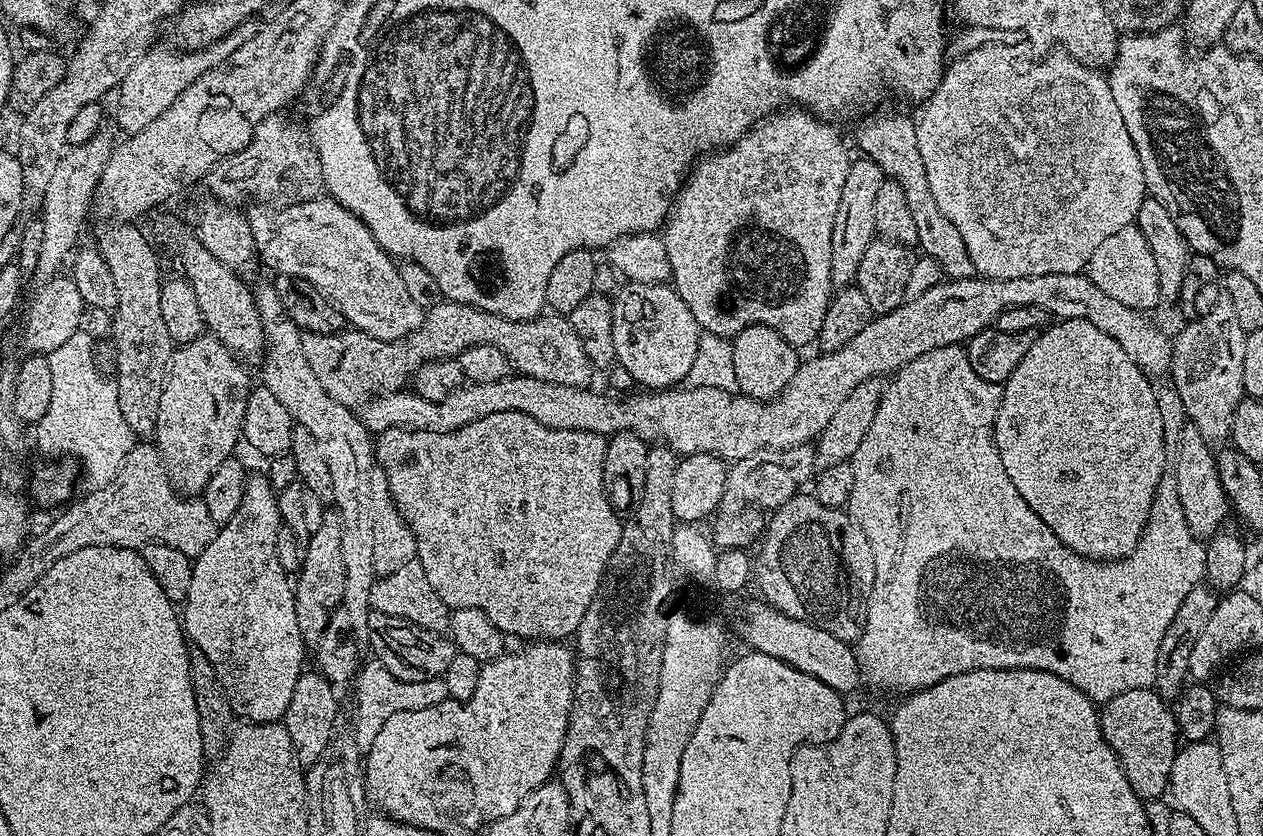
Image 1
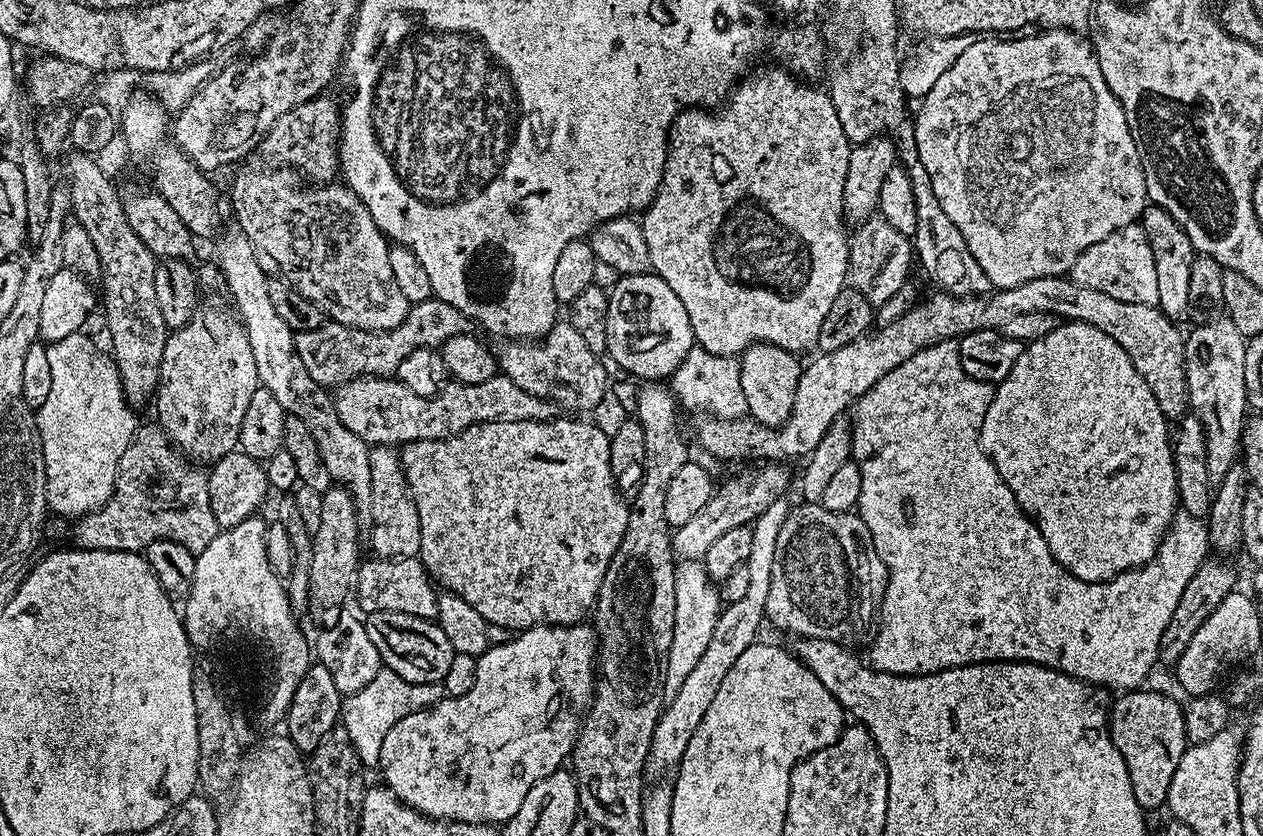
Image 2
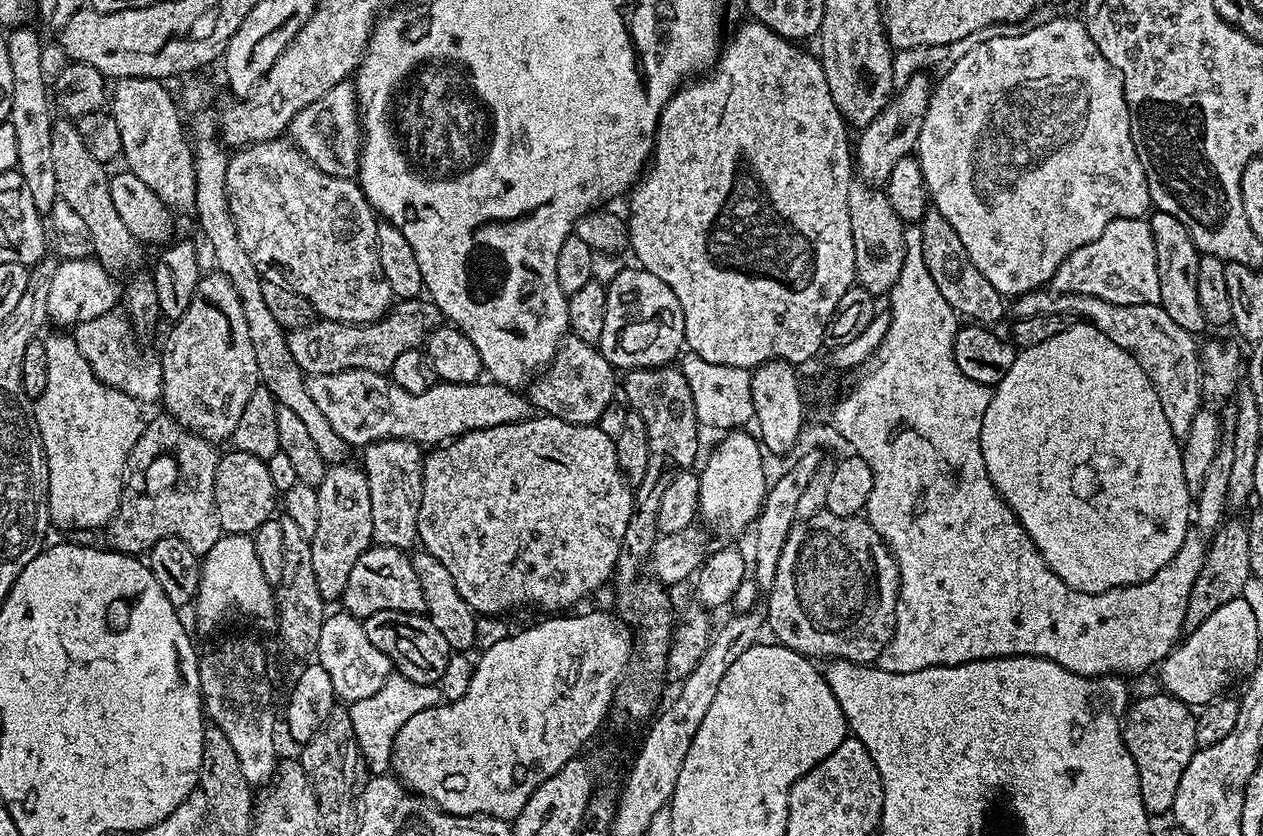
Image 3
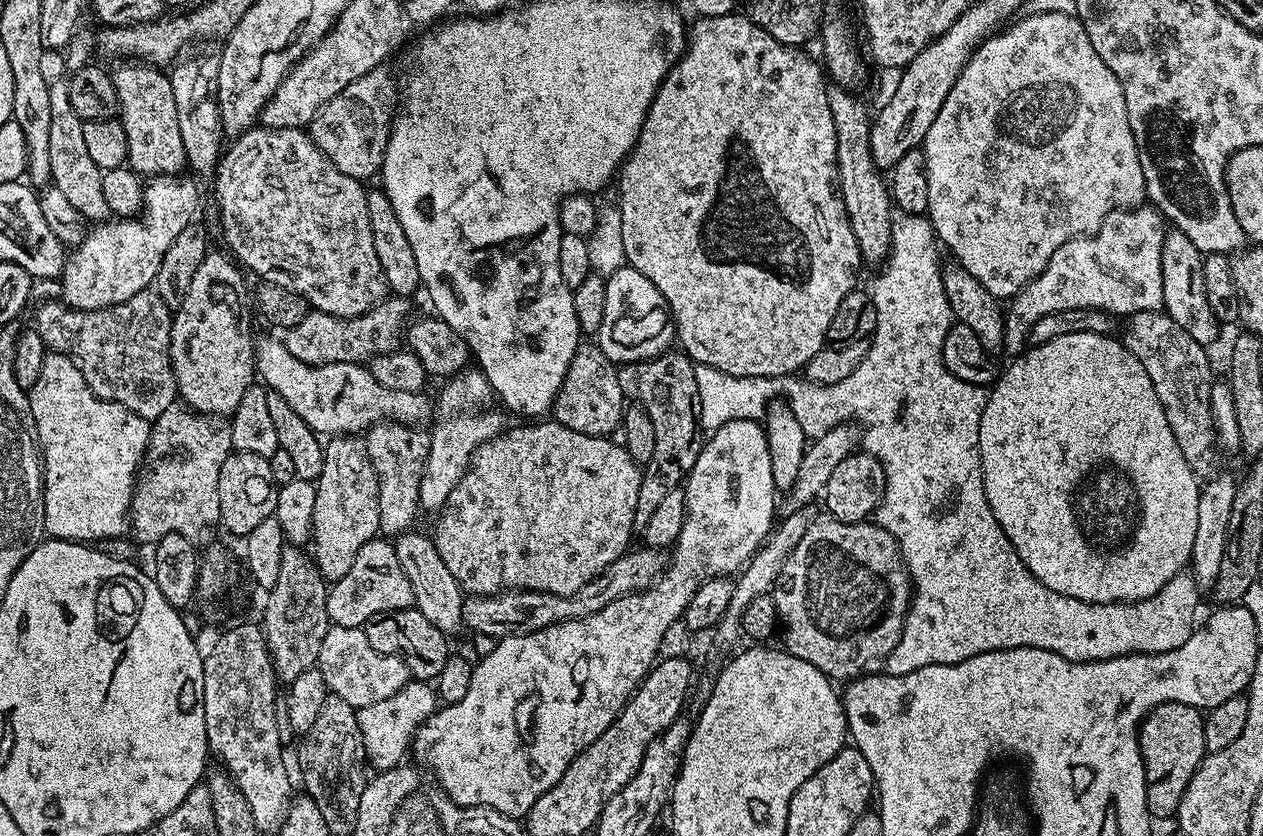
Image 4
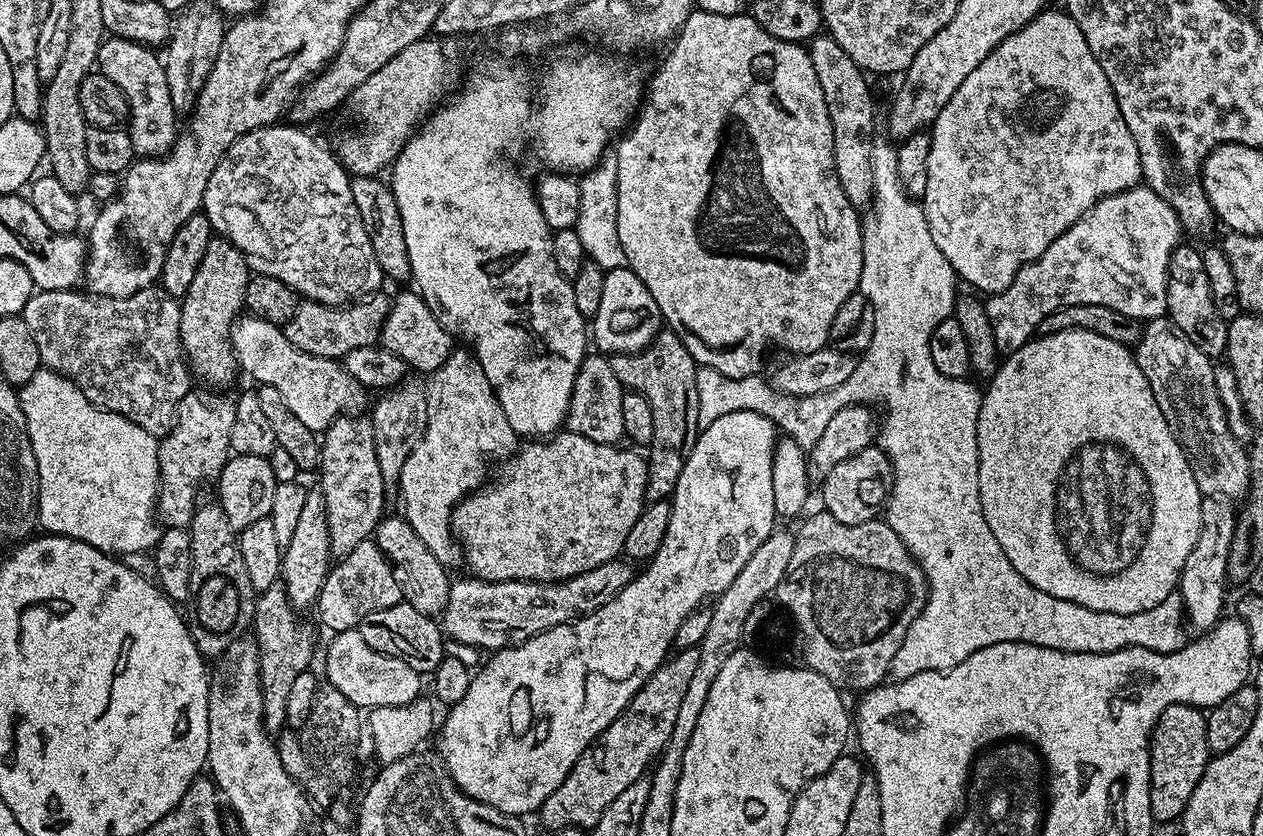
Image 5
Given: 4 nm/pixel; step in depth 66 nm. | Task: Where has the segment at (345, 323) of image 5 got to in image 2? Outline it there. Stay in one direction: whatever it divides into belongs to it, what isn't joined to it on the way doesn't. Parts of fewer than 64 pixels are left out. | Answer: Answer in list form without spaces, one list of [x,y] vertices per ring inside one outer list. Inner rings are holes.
[[[433,298],[411,305],[404,321],[389,332],[367,332],[347,328],[344,324],[325,322],[321,328],[296,333],[296,349],[310,378],[328,390],[331,389],[331,384],[349,384],[362,376],[395,377],[398,366],[402,366],[404,359],[414,354],[414,350],[439,349],[441,344],[458,334],[468,332],[469,328],[468,317],[454,310],[454,306]]]

